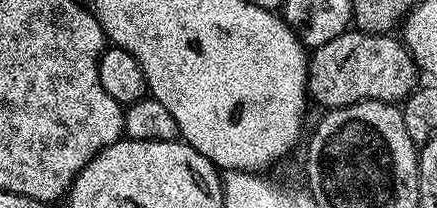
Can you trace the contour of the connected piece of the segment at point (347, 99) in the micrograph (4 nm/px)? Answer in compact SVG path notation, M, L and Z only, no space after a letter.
M350 30L339 34L339 38L331 38L331 42L323 42L323 46L312 49L311 55L309 56L309 87L307 89L308 95L317 104L322 104L322 109L332 110L335 108L346 108L352 104L358 104L364 100L378 100L384 104L397 104L398 102L404 101L405 97L413 91L414 88L418 87L419 69L416 62L413 61L413 55L409 52L408 48L405 47L404 43L400 39L396 40L396 35L393 34L382 34L379 32L359 32L356 30Z

